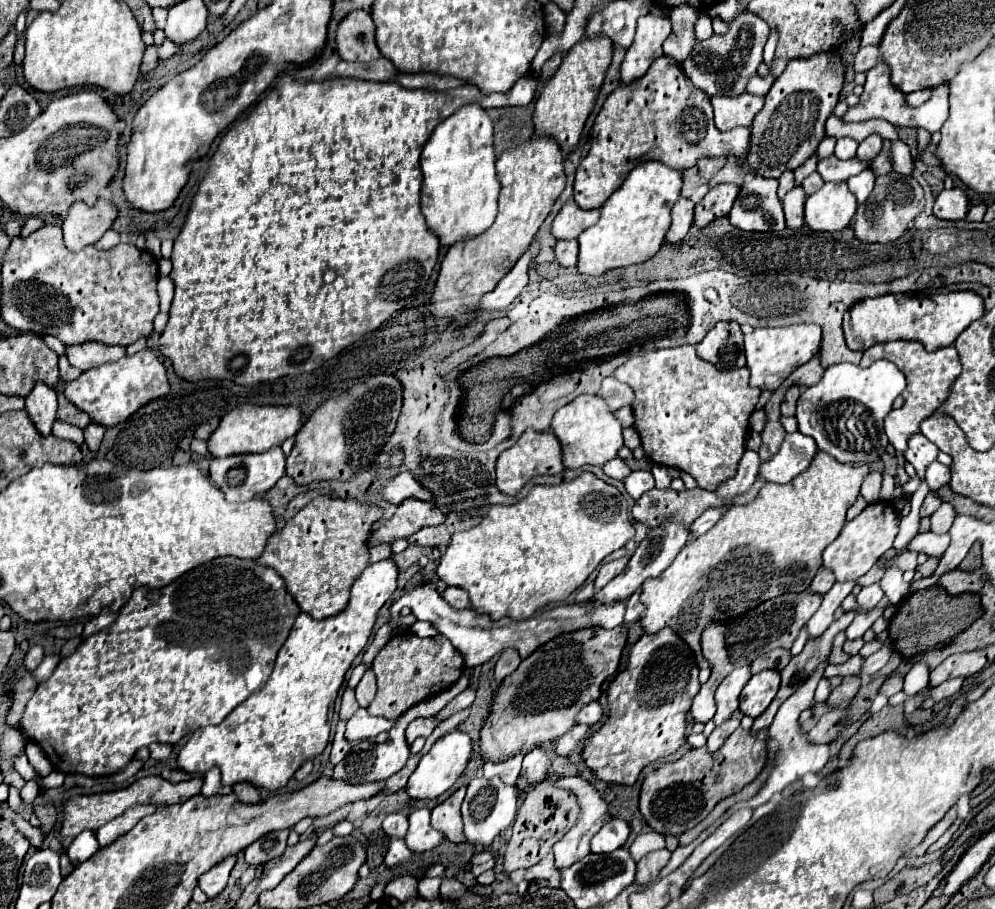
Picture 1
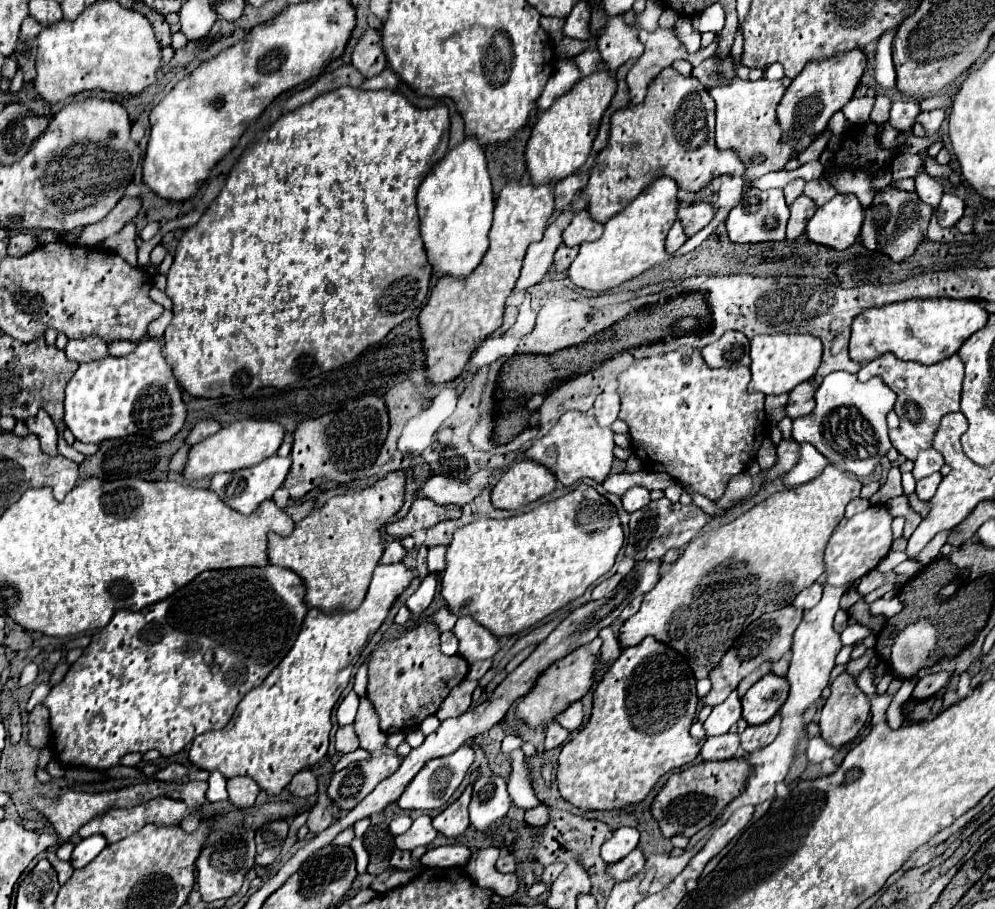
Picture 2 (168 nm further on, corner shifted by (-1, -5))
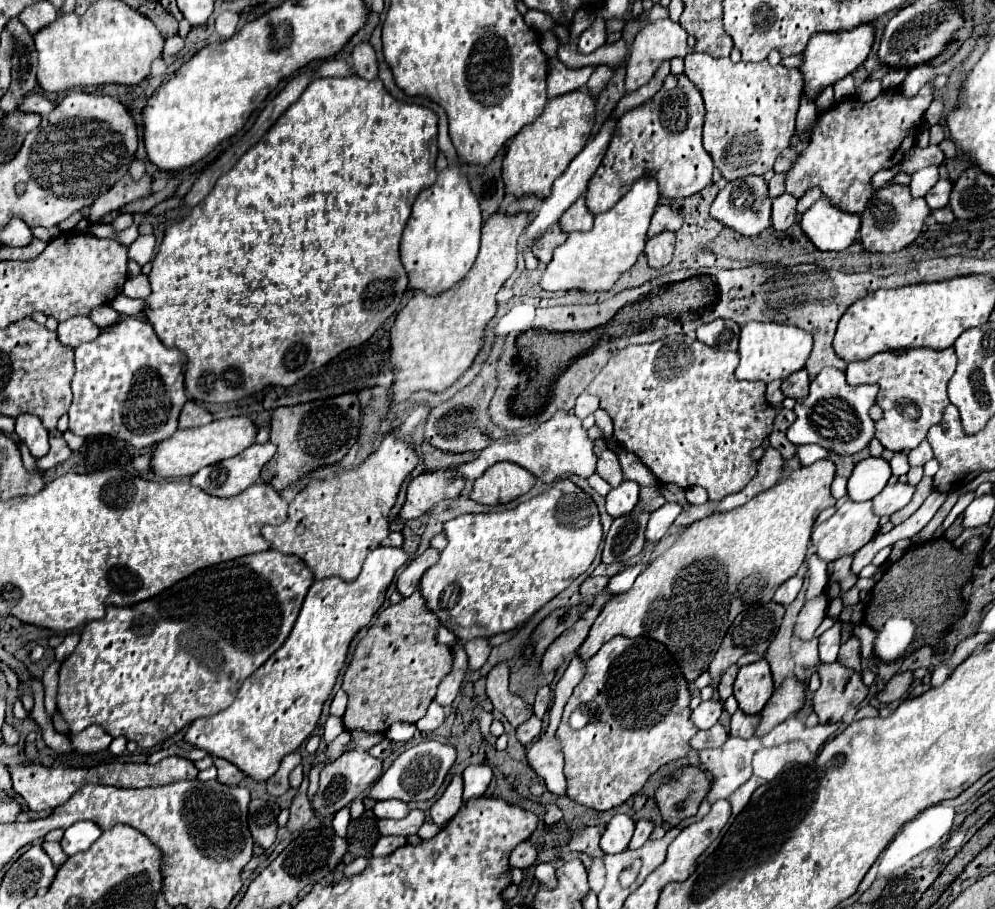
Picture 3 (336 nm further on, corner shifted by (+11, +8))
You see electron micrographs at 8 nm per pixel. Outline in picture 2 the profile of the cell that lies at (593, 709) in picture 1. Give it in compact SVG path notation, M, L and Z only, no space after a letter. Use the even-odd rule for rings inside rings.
M575 701L565 713L561 713L557 717L557 723L561 727L565 727L567 731L577 731L583 723L583 703L581 701Z

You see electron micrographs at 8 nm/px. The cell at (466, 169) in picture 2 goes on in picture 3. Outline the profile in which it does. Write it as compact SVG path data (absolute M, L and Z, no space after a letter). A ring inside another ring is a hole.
M447 166L447 170L439 172L437 182L417 196L401 238L399 258L409 276L409 288L435 296L463 280L477 258L481 226L479 202L467 176L461 172L461 166Z

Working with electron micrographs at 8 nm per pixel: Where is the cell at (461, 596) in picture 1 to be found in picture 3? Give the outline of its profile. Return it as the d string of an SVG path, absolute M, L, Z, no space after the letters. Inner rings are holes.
M487 638L469 640L469 642L465 642L465 652L467 652L467 660L469 660L469 666L467 666L465 676L469 676L471 672L477 672L487 662L487 656L491 652L489 640Z

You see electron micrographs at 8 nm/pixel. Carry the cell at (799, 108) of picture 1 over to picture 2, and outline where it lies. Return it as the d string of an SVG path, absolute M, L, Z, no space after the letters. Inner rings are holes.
M861 49L847 51L819 63L807 63L803 71L791 81L783 99L777 105L777 123L783 131L783 139L791 139L795 145L793 157L803 153L813 139L827 129L827 123L835 111L839 111L851 97L865 71L865 53Z

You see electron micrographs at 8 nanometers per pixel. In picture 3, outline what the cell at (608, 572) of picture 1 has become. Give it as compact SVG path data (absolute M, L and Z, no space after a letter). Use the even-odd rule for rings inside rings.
M597 576L597 578L587 578L581 584L581 596L583 598L595 598L597 594L601 594L605 590L605 586L609 584L607 576Z

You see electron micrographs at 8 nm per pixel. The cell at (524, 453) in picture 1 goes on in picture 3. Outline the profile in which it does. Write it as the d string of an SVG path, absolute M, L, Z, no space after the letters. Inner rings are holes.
M499 462L485 470L475 482L473 490L469 492L469 498L485 504L485 506L497 506L507 504L523 494L527 494L535 484L535 476L521 466L515 466L511 462Z

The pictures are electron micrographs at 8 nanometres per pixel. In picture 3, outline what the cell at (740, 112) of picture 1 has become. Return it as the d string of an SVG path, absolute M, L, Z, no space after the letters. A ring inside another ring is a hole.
M691 52L685 58L683 74L697 86L705 100L707 114L703 126L703 146L711 154L715 168L723 174L723 178L733 182L749 174L763 176L767 170L771 170L775 158L789 146L791 136L795 132L795 114L799 110L799 98L803 92L801 70L785 68L783 64L771 66L767 60L733 64L729 58L713 58L709 54Z

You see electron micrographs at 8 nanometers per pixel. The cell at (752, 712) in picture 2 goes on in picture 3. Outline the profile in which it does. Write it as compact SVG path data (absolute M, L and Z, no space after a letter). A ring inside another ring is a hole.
M767 660L747 664L735 680L735 700L745 714L757 714L773 694L773 678Z

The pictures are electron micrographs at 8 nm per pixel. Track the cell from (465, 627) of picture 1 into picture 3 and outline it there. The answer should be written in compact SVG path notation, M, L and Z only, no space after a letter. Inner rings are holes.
M429 548L429 550L425 550L421 556L417 556L417 558L401 572L401 576L397 578L397 590L399 590L403 596L413 594L415 588L419 586L421 576L423 576L431 566L437 564L439 556L441 556L441 552L435 550L435 548Z

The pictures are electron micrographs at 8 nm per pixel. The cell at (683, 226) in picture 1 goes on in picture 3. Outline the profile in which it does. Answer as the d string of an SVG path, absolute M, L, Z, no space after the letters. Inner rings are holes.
M673 232L653 236L651 240L647 240L647 246L645 246L647 264L651 268L667 266L673 258L673 248L675 248L675 234Z

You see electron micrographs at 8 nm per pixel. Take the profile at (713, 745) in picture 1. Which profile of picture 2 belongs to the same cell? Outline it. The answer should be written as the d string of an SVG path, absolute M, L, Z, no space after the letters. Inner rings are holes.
M725 733L725 735L715 735L707 737L705 745L701 749L703 761L721 761L729 759L737 753L739 749L739 735L737 733Z

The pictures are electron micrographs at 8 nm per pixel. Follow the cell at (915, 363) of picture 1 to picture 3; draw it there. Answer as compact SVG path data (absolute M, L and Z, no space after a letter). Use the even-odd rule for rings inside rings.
M955 348L945 350L905 350L905 352L883 352L875 354L863 362L851 362L845 370L847 382L851 386L859 384L877 384L877 404L883 410L883 420L875 422L875 438L893 452L917 448L931 426L941 424L943 412L949 406L947 382L955 372L957 356Z

